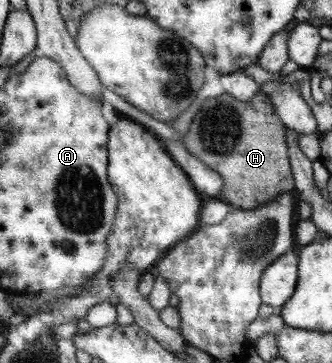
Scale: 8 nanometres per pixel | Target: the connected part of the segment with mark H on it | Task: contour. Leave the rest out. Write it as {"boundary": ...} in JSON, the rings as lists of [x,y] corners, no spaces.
{"boundary":[[[256,92],[243,102],[223,93],[199,101],[202,101],[198,103],[200,109],[194,113],[181,142],[190,155],[198,155],[198,161],[214,167],[214,171],[222,175],[222,183],[226,183],[222,201],[232,210],[250,210],[264,206],[278,195],[297,192],[286,152],[285,127],[273,111],[268,96]]]}

